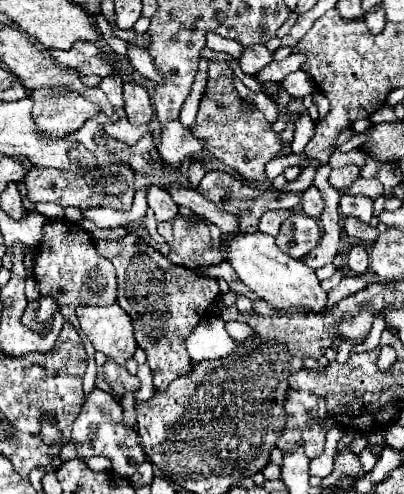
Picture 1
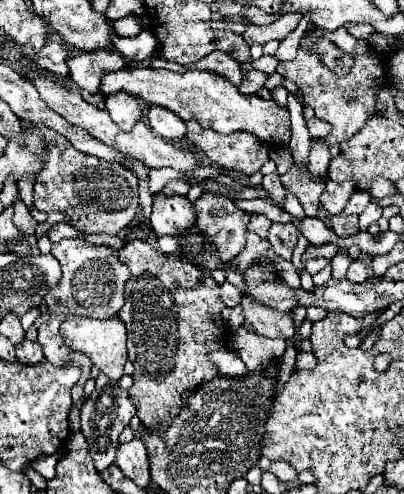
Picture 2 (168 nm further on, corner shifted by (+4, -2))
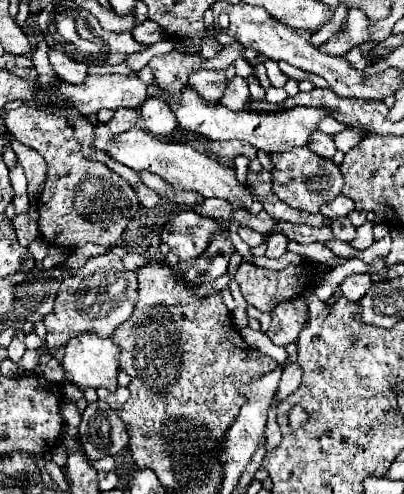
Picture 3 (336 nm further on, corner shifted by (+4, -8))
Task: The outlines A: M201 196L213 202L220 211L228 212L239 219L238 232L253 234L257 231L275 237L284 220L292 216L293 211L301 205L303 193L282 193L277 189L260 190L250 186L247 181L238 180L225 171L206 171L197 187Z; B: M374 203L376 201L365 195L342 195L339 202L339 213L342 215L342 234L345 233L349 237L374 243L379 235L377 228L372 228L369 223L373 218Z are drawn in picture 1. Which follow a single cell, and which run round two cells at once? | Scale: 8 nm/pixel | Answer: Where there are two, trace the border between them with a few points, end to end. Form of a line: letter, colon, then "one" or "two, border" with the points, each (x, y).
A: two, border (291, 210), (267, 210), (259, 218), (257, 223), (258, 230)
B: two, border (342, 217), (353, 216), (368, 223)

